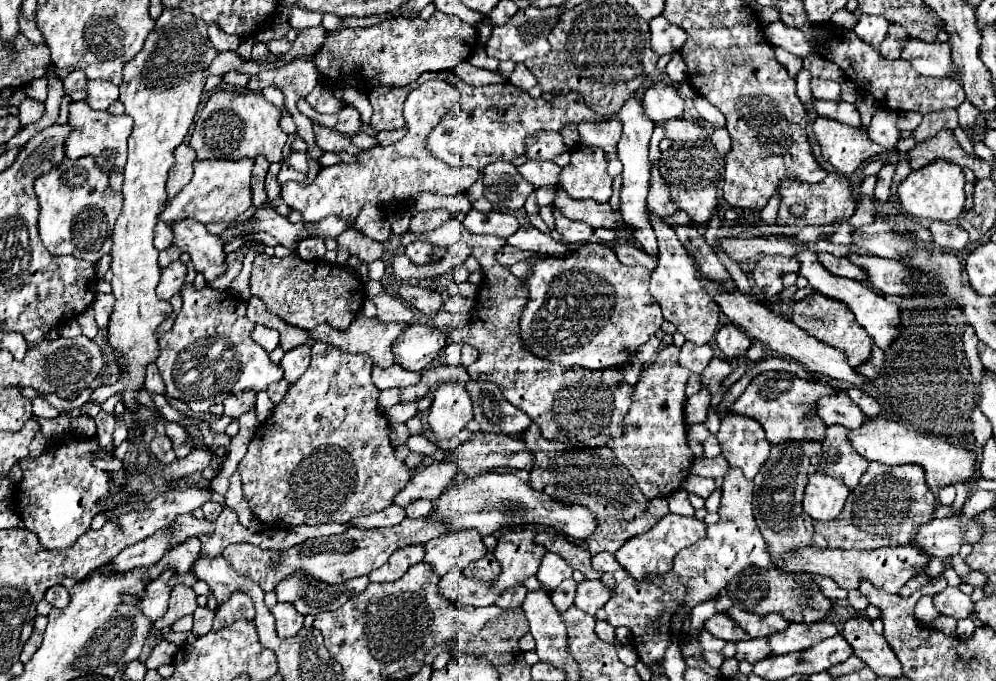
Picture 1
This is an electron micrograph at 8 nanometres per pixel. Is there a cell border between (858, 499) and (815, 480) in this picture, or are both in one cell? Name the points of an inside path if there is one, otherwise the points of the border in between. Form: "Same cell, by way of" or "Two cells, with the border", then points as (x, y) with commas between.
Two cells, with the border (813, 520), (828, 522), (835, 519), (842, 512), (844, 503), (851, 490)

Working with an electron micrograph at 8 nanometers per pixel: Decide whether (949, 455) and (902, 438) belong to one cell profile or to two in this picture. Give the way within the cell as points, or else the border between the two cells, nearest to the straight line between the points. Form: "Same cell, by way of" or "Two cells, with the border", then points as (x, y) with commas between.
Same cell, by way of (926, 449)

